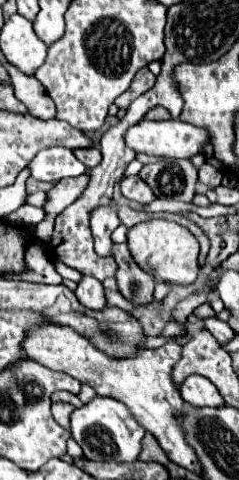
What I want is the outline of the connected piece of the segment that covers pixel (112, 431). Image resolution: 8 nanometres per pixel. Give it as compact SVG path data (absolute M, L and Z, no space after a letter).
M96 397L84 407L76 409L70 417L72 439L82 447L82 453L90 461L116 461L116 463L132 463L140 457L142 439L146 435L144 427L136 423L128 407L116 399Z

